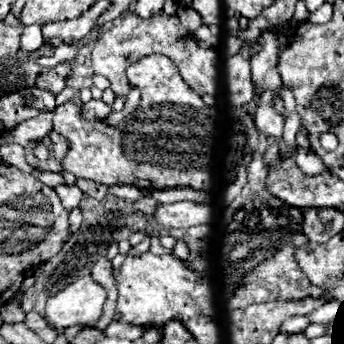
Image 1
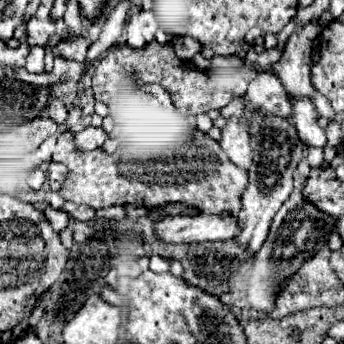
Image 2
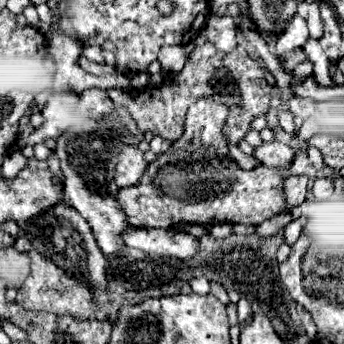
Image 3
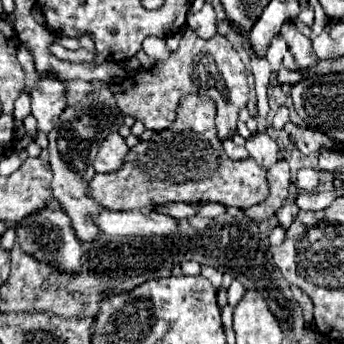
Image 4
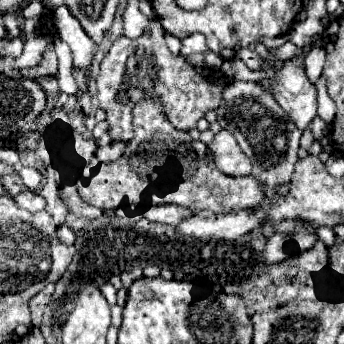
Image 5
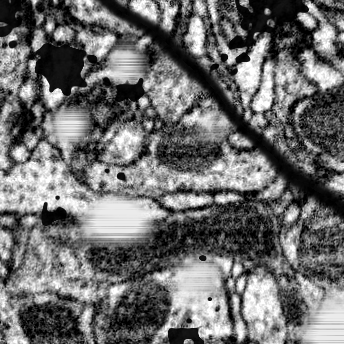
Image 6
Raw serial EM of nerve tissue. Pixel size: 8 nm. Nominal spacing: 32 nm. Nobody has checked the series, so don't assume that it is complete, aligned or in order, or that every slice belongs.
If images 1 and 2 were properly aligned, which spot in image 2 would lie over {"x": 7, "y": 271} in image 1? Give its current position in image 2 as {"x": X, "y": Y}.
{"x": 14, "y": 302}

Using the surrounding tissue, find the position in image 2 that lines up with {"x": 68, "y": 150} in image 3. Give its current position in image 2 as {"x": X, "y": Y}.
{"x": 291, "y": 148}

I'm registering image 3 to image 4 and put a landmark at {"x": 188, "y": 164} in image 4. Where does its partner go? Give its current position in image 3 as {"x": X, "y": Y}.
{"x": 200, "y": 179}

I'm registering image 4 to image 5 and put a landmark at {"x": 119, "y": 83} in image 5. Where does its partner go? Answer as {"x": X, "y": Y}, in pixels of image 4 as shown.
{"x": 224, "y": 84}

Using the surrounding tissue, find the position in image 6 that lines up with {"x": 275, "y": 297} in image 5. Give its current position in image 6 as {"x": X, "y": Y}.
{"x": 71, "y": 292}

